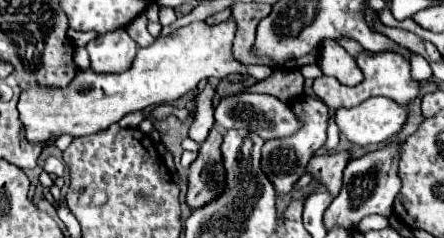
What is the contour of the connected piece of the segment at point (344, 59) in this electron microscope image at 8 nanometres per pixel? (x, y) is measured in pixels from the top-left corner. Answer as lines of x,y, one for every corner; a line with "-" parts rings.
324,39
318,49
318,67
324,75
336,77
344,85
358,85
362,81
362,71
358,69
352,55
332,39

